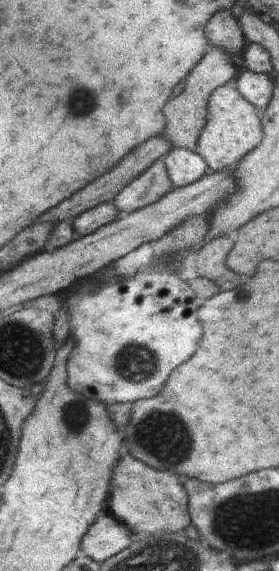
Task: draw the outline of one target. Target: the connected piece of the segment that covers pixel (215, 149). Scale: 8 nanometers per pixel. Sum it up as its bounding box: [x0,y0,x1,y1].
[195,84,263,171]

